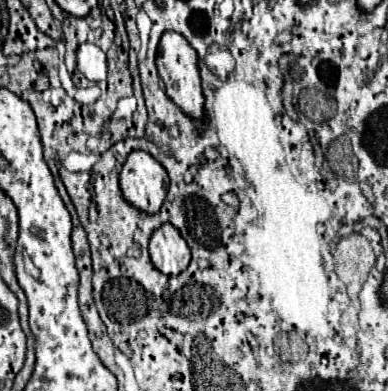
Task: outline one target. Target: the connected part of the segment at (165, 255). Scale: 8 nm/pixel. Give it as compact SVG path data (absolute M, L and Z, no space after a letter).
M165 222L151 236L149 256L157 270L167 276L173 276L189 266L191 250L181 232L173 224Z

